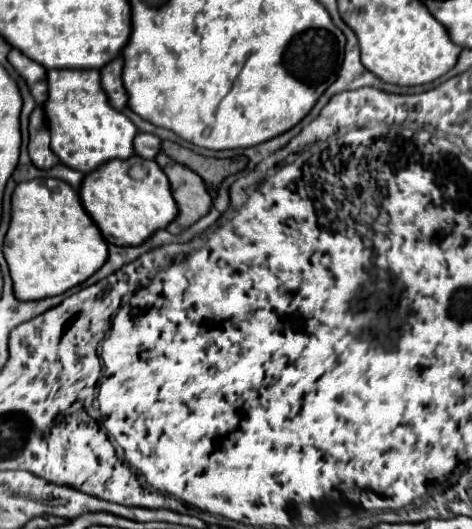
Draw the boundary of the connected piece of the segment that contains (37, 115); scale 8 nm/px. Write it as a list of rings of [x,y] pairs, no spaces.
[[[36,107],[30,115],[30,141],[28,141],[28,153],[38,169],[50,169],[58,163],[58,157],[50,149],[50,133],[44,121],[42,107]]]

